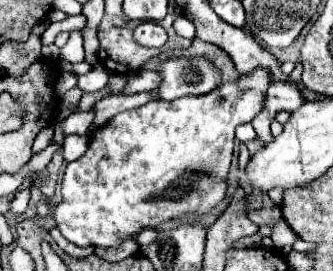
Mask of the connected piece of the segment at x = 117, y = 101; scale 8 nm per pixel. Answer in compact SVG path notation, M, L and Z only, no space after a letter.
M154 90L152 92L138 92L138 94L118 94L118 96L112 96L110 94L110 96L104 96L96 104L94 124L96 126L102 126L110 118L114 118L116 114L126 112L126 110L134 110L134 108L140 108L146 102L152 102L152 100L160 100L158 92L154 92Z

